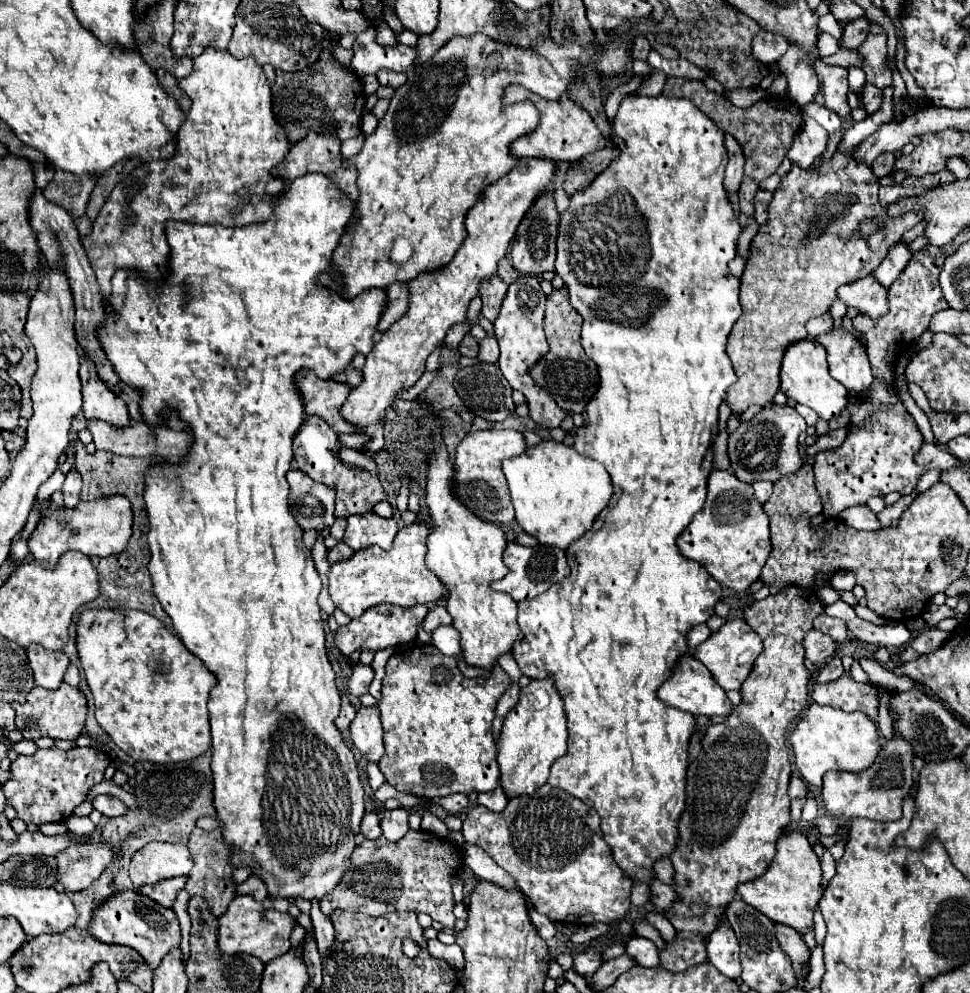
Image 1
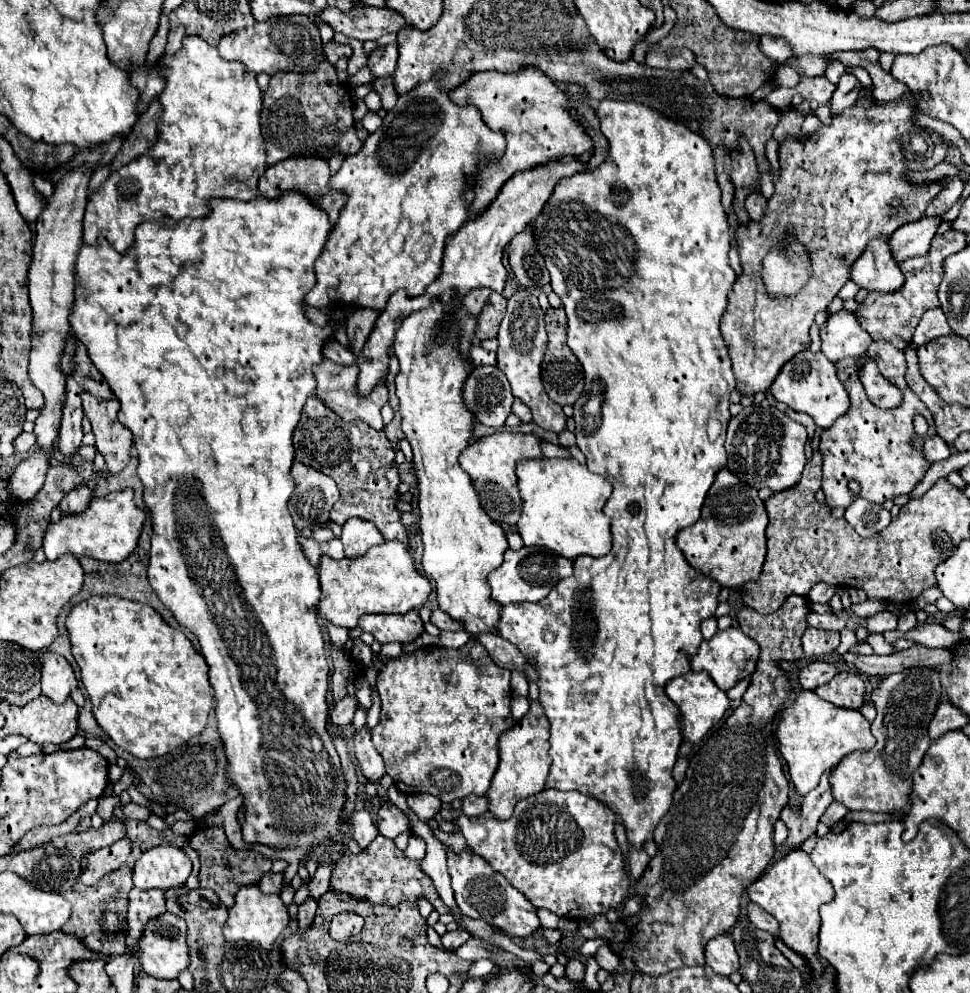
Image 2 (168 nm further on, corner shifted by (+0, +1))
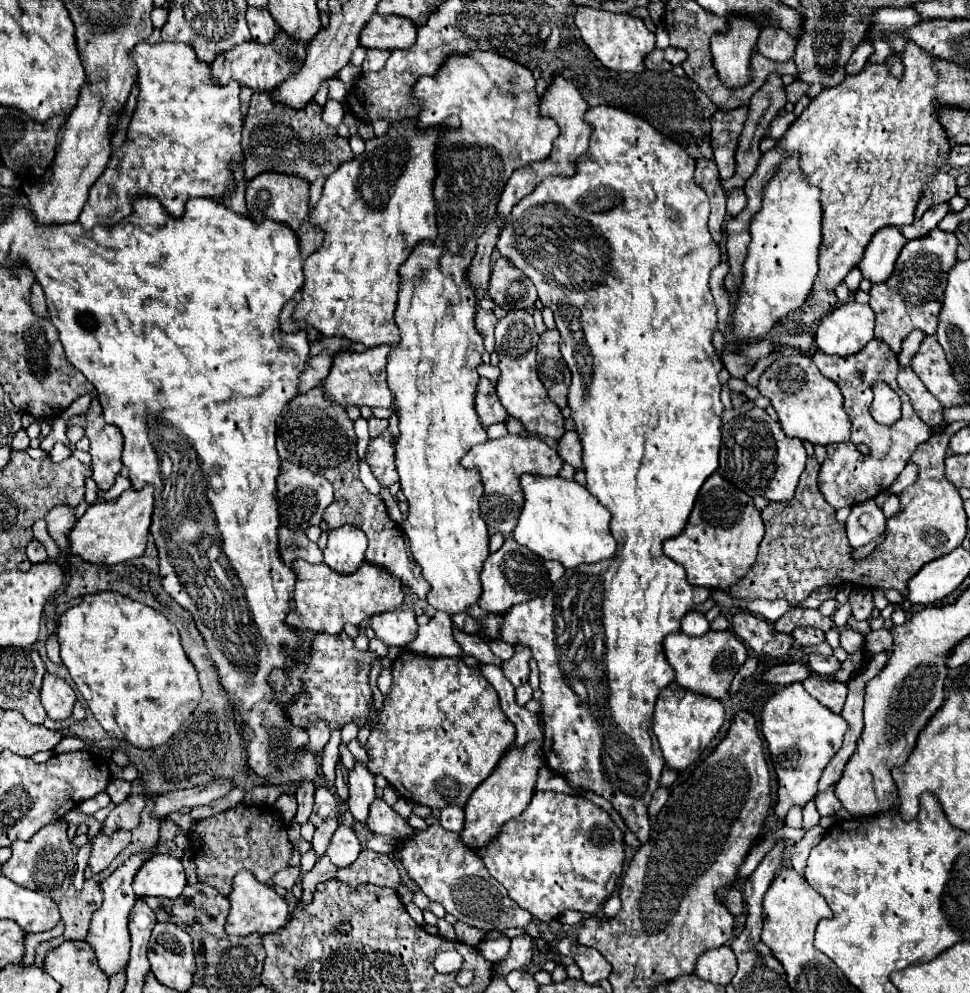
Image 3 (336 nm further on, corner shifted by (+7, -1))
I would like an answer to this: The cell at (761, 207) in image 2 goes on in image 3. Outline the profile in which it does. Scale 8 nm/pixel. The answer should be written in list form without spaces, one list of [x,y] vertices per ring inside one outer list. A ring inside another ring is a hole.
[[[732,189],[732,191],[728,191],[728,203],[726,203],[726,207],[728,207],[728,213],[734,217],[734,215],[738,215],[744,207],[746,207],[746,193],[744,193],[744,189]]]

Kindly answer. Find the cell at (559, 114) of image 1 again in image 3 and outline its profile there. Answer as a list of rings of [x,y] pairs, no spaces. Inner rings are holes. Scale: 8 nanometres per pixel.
[[[472,51],[472,55],[450,55],[448,63],[436,75],[420,77],[412,89],[414,97],[422,103],[422,111],[418,115],[420,129],[440,125],[450,115],[460,119],[460,127],[446,129],[436,145],[434,159],[438,173],[434,179],[434,199],[438,237],[434,241],[420,241],[400,269],[400,291],[394,321],[400,329],[402,341],[388,357],[388,385],[394,393],[394,407],[400,415],[396,471],[410,505],[402,531],[410,541],[414,559],[422,567],[424,579],[432,587],[428,603],[448,615],[464,613],[478,601],[482,593],[480,571],[488,557],[488,529],[478,511],[482,495],[480,475],[476,469],[466,469],[460,463],[472,445],[488,439],[474,409],[476,387],[480,381],[476,367],[482,363],[484,343],[480,333],[476,333],[476,291],[468,283],[466,273],[476,253],[476,241],[496,213],[498,199],[504,183],[510,179],[510,173],[528,163],[546,159],[552,151],[554,139],[558,137],[558,125],[538,113],[540,97],[534,85],[534,77],[528,67],[490,51]]]

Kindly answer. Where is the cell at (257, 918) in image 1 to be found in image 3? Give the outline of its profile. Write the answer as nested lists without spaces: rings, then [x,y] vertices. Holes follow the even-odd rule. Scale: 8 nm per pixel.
[[[240,871],[234,877],[234,889],[228,895],[230,899],[230,915],[226,921],[226,933],[228,935],[248,935],[258,931],[260,935],[278,931],[288,923],[288,905],[284,897],[280,897],[270,885],[260,883],[250,871]]]

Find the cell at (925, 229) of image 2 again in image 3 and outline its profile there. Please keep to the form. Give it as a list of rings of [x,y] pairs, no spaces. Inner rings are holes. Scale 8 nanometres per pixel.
[[[948,203],[930,207],[920,219],[916,219],[916,223],[912,223],[912,225],[908,225],[908,227],[900,227],[900,231],[902,231],[902,235],[904,235],[908,241],[910,241],[910,239],[924,237],[924,235],[928,235],[948,213],[950,213],[950,205],[948,205]]]

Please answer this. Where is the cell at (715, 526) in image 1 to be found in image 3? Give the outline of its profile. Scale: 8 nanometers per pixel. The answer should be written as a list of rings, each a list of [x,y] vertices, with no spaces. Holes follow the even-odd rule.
[[[712,473],[696,497],[684,531],[664,543],[664,553],[684,565],[688,583],[726,591],[754,565],[762,537],[764,523],[760,511],[752,505],[752,497],[732,487],[718,473]]]

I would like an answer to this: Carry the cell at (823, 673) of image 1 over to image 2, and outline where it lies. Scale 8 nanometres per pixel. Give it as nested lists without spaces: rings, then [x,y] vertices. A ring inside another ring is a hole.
[[[815,661],[815,663],[809,663],[805,669],[801,669],[799,683],[803,685],[803,689],[815,689],[815,687],[831,681],[835,675],[837,675],[837,667],[833,663]]]

